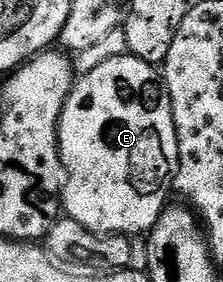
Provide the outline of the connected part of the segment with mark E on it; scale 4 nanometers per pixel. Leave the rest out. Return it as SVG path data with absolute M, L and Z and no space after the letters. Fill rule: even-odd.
M129 55L110 57L107 61L100 62L83 81L82 78L75 80L74 87L70 91L70 97L64 108L62 108L62 118L58 124L58 146L62 152L62 166L66 169L66 180L62 186L62 207L65 216L71 217L73 221L84 227L88 227L88 231L93 233L103 235L149 234L155 223L160 219L160 215L168 208L174 175L178 171L178 136L176 135L176 123L172 115L172 103L170 102L169 93L164 88L163 78L155 66Z

